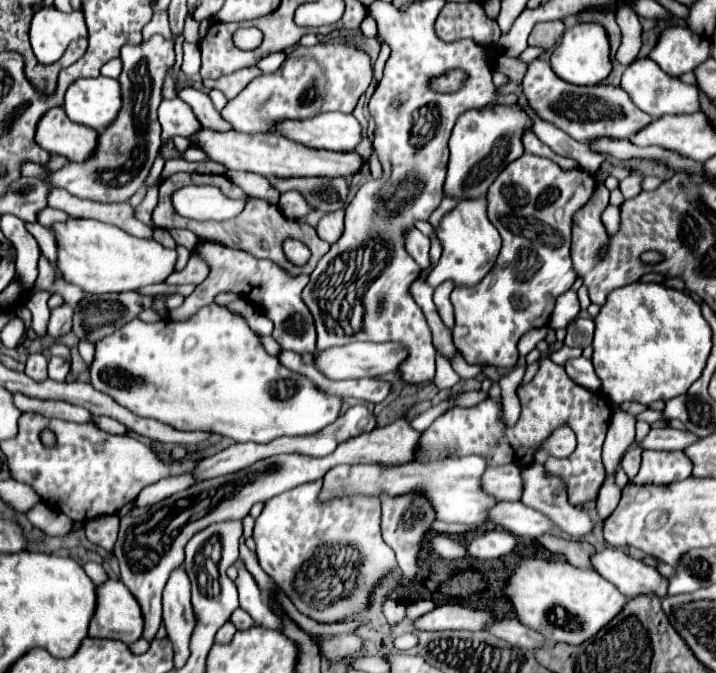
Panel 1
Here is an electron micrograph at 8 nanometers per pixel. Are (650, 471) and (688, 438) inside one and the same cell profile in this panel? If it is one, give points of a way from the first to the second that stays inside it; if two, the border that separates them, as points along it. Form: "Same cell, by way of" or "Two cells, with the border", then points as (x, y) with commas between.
Two cells, with the border (646, 449), (664, 451), (685, 451)

